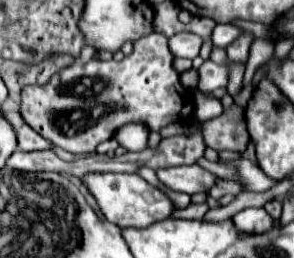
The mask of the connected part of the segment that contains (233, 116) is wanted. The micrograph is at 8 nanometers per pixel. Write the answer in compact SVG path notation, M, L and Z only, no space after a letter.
M232 103L228 109L224 109L224 113L220 117L204 121L202 129L204 129L202 131L204 143L216 151L228 149L228 151L244 153L250 143L244 109L236 103Z

